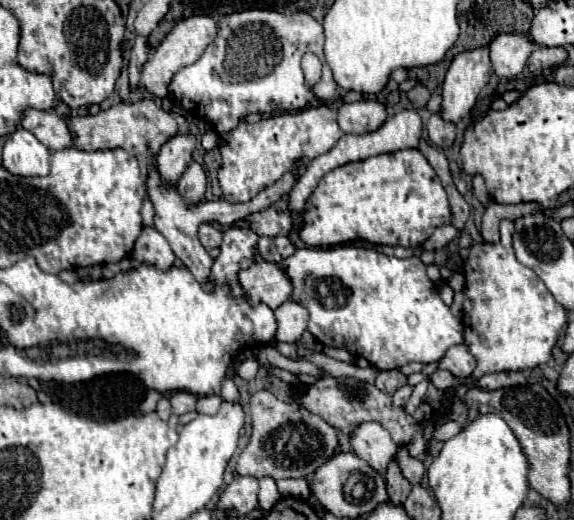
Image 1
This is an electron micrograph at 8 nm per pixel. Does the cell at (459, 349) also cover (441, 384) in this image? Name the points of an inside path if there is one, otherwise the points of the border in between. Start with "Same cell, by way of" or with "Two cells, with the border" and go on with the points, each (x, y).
Two cells, with the border (440, 367), (442, 370), (448, 370), (448, 372), (451, 372), (456, 377), (457, 380)

